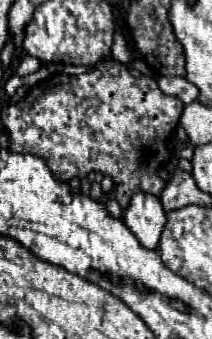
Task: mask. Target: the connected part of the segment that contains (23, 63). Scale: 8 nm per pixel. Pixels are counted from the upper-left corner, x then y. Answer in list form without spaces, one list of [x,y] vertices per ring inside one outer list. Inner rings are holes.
[[[24,55],[24,57],[20,59],[20,65],[18,65],[18,71],[16,71],[16,73],[18,73],[20,77],[26,77],[26,75],[38,71],[38,69],[40,69],[40,61],[38,61],[36,57]]]

